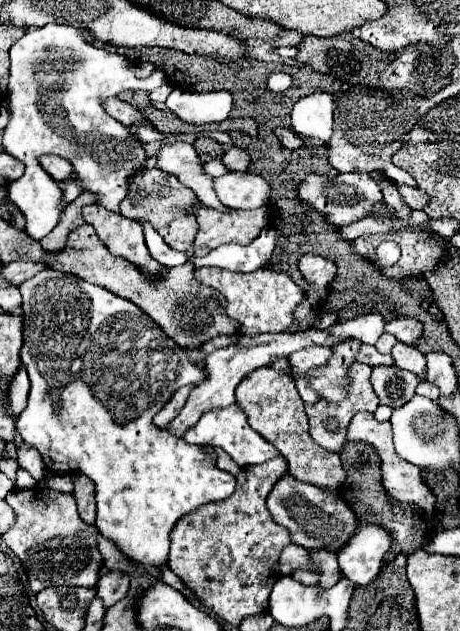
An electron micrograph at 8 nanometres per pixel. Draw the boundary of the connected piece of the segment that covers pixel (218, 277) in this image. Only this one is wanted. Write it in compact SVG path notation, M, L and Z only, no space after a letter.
M196 268L194 278L218 290L226 298L226 314L238 322L238 334L256 336L262 332L285 332L294 324L294 310L304 300L304 292L296 286L286 272L274 272L268 268L254 270L250 274L230 272L222 268Z

